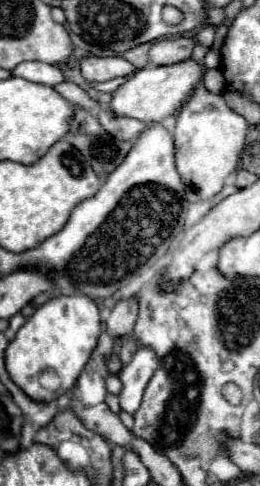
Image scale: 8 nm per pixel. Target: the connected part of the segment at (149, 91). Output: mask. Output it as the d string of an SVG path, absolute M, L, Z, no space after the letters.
M209 49L205 59L199 63L195 59L185 59L173 65L157 65L157 67L143 67L135 71L117 91L111 101L111 109L117 115L131 115L133 119L139 119L143 123L159 123L167 117L175 115L175 111L187 101L191 91L201 83L205 69L218 68L221 65L221 56Z

